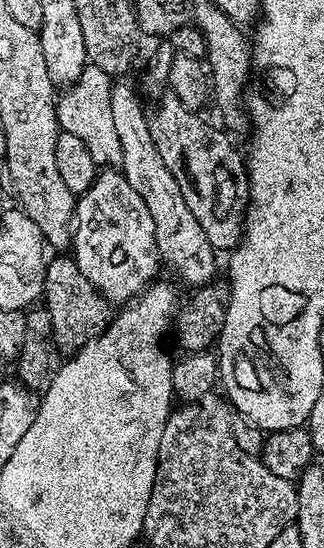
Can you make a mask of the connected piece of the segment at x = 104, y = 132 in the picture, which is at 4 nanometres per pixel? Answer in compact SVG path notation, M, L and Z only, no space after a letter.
M89 64L75 84L59 93L56 101L56 117L61 132L82 138L82 142L86 142L86 150L90 150L98 166L119 166L122 162L122 141L118 139L118 129L114 126L114 113L110 106L113 83L113 77L98 70L98 66Z

